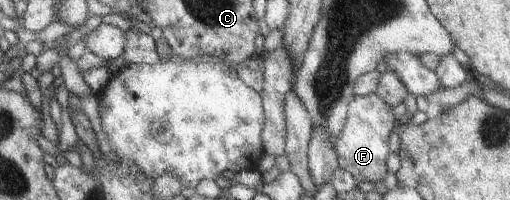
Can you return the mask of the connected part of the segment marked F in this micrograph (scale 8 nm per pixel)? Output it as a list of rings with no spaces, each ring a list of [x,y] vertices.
[[[375,93],[355,96],[347,105],[345,126],[337,136],[334,153],[338,167],[351,174],[356,182],[382,180],[385,176],[385,159],[390,154],[387,148],[387,136],[393,131],[393,108],[387,106]]]

